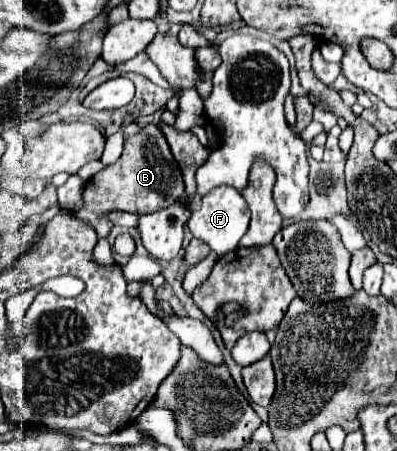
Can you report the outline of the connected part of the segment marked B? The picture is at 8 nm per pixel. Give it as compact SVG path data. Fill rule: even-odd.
M148 125L140 129L140 133L132 135L124 141L124 153L114 163L96 173L92 179L88 179L84 189L84 209L78 213L80 219L88 221L92 227L96 227L98 237L106 237L112 229L112 223L102 219L108 211L128 211L128 213L152 213L156 209L162 209L184 195L184 181L180 167L172 167L176 159L170 153L170 147L160 133L156 125Z

